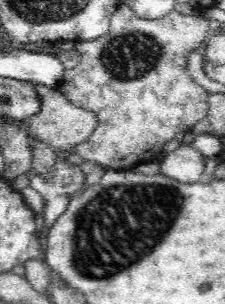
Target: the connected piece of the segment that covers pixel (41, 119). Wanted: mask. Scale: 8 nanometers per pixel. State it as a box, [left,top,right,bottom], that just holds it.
[25,85,98,154]

